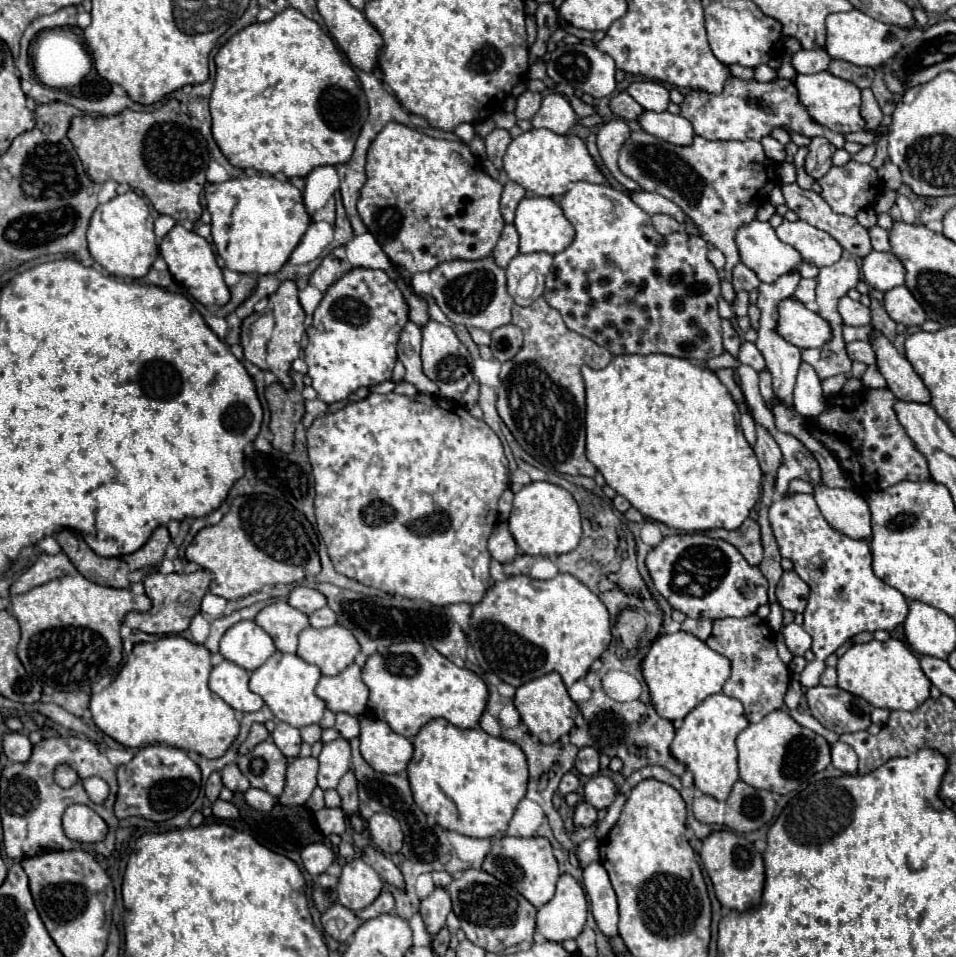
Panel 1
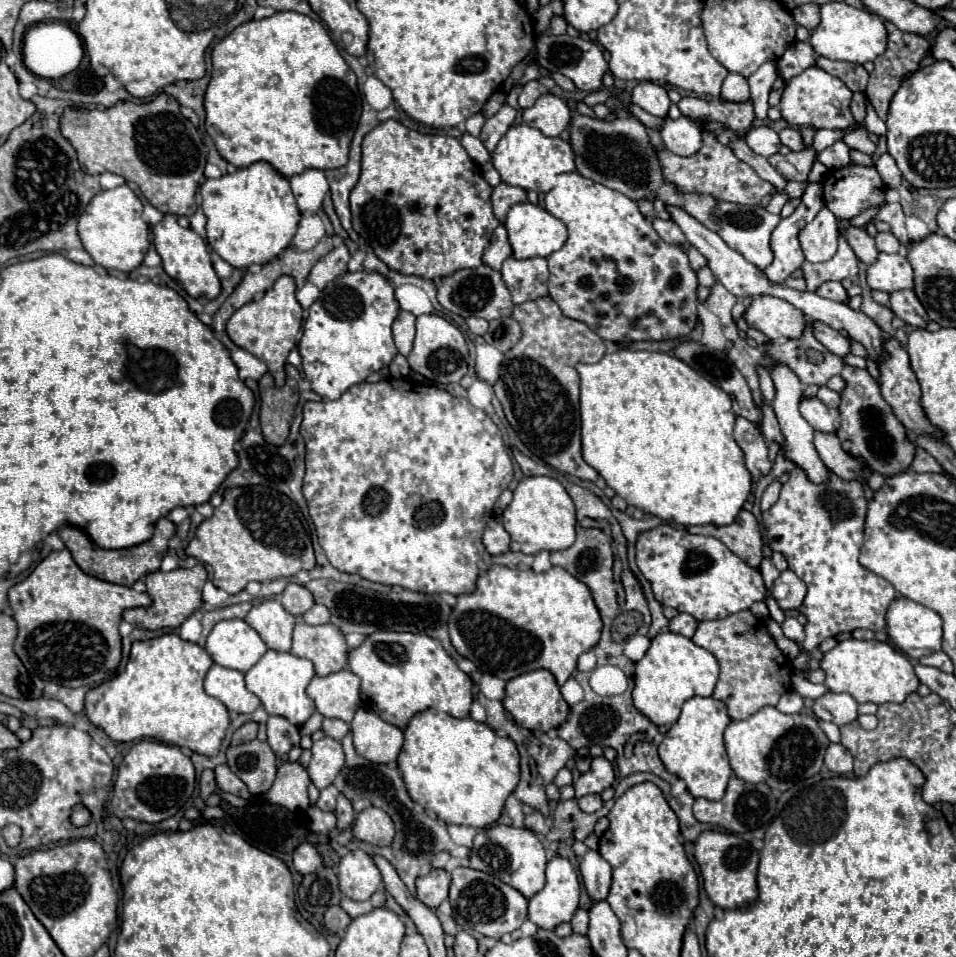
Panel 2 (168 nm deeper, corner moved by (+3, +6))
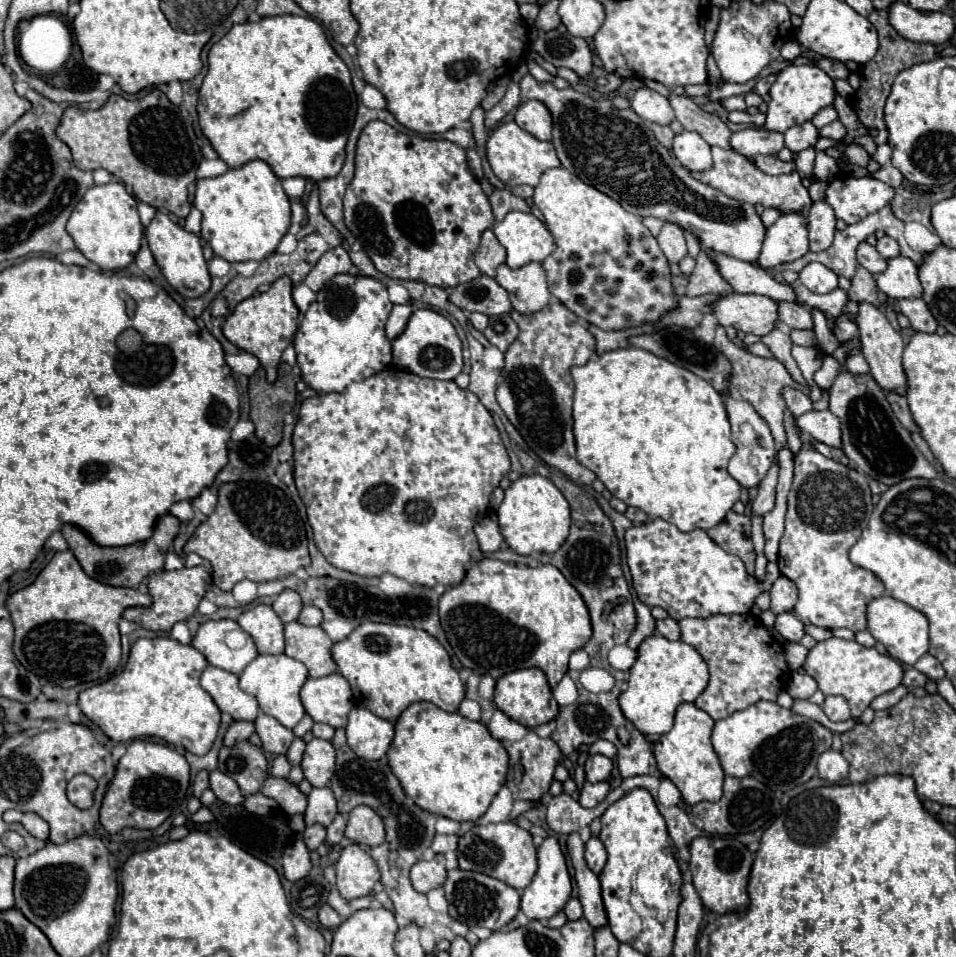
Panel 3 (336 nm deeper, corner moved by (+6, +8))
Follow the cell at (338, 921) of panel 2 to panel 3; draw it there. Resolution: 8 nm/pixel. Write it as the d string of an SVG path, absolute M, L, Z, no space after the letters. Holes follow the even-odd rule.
M325 904L325 906L321 906L321 910L319 910L319 922L321 922L325 928L337 928L343 920L341 920L341 916L337 914L337 910L333 910L329 904Z

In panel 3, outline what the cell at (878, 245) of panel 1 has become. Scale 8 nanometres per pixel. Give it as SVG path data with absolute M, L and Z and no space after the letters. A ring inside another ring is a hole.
M889 236L879 238L875 248L877 248L877 252L879 252L883 258L893 258L893 256L899 254L899 244L897 244L897 240L893 240L893 238L889 238Z

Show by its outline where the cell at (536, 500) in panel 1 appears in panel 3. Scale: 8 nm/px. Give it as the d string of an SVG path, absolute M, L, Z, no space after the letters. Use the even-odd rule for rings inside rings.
M519 476L507 490L499 510L499 526L507 544L517 554L555 552L569 536L571 510L561 490L545 476Z

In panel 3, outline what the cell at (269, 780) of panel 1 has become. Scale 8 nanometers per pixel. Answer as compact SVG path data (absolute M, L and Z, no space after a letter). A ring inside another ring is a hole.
M249 740L237 742L237 744L231 746L231 748L229 748L229 746L223 746L223 748L219 750L219 770L225 772L227 776L231 776L231 778L239 784L239 788L241 788L241 792L243 792L245 796L257 794L257 792L261 790L265 778L269 776L269 764L267 764L267 758L265 758L263 750L261 750L259 746L253 746Z

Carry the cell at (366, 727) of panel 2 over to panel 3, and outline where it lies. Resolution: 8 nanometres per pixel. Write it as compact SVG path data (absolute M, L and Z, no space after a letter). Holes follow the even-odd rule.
M355 706L349 712L347 744L359 758L379 760L389 750L393 736L395 728L389 720L383 720L361 706Z

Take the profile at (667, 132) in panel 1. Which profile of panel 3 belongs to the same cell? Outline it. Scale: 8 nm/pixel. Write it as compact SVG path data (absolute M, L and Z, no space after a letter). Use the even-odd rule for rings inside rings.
M683 130L673 138L673 154L687 170L711 168L711 146L697 134Z

